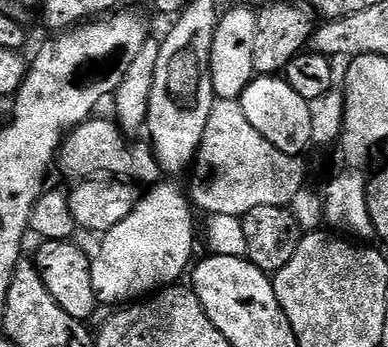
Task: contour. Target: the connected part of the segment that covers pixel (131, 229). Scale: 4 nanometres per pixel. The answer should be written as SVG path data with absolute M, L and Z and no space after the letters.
M158 182L149 189L150 192L139 199L137 206L112 230L108 230L101 237L102 245L98 253L93 253L90 261L92 270L93 289L101 305L114 304L122 306L161 291L165 287L175 285L182 274L187 273L191 267L194 256L194 216L195 209L192 207L192 200L186 196L174 184L162 184Z

